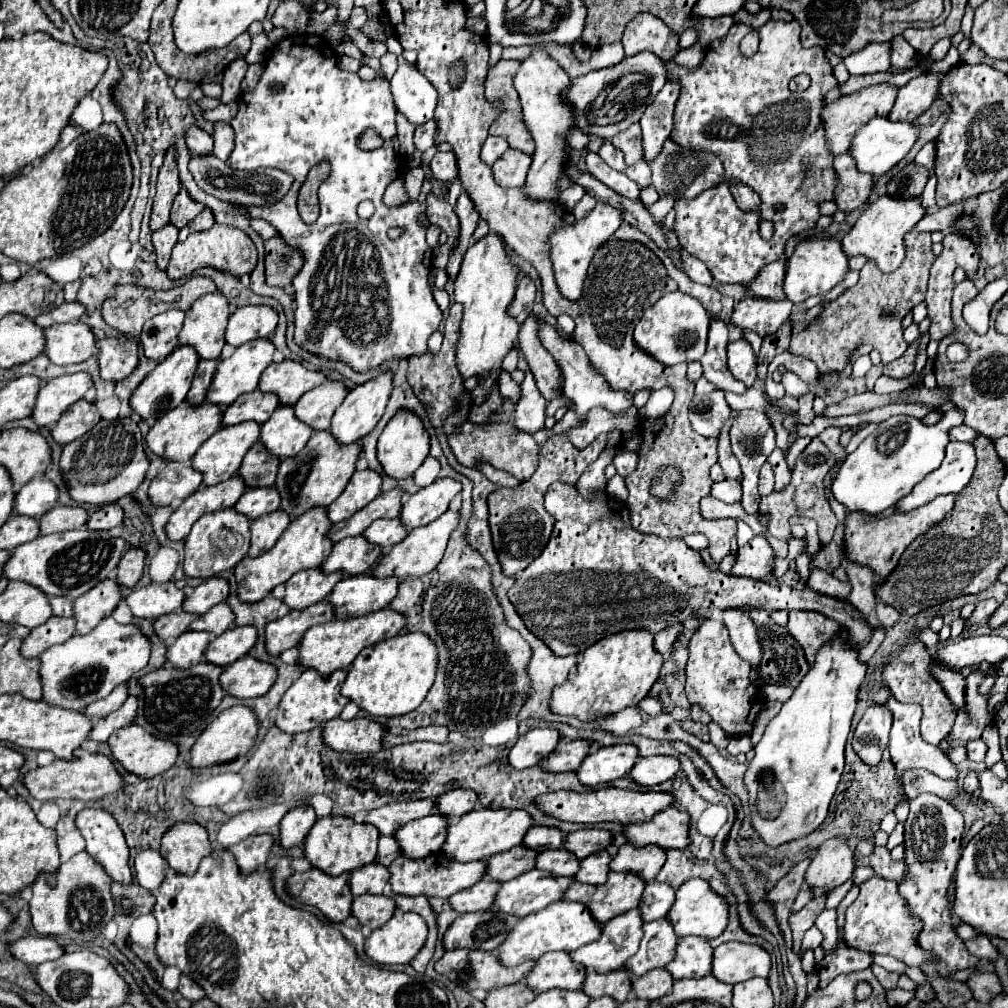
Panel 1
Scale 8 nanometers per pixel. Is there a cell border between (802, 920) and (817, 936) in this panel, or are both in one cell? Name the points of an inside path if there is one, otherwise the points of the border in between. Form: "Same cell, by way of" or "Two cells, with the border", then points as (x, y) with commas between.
Two cells, with the border (802, 952), (801, 947), (804, 934), (810, 928), (812, 928), (812, 926), (815, 925)

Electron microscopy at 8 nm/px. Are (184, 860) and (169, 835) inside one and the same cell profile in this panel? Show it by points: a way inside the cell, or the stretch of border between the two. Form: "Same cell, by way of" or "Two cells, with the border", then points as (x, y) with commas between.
Same cell, by way of (180, 847)

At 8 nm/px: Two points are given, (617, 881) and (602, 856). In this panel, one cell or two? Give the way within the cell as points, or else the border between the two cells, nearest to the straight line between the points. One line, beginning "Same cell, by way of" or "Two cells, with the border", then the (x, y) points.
Two cells, with the border (575, 881), (594, 886), (604, 885), (606, 883), (608, 874), (611, 871)

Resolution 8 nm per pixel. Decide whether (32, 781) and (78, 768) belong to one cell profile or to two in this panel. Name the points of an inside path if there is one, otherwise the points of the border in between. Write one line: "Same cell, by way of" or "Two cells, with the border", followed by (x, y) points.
Same cell, by way of (55, 771)

